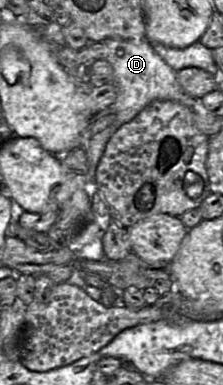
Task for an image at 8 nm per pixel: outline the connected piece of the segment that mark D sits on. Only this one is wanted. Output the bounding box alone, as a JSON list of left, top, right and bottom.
[85,38,201,180]

